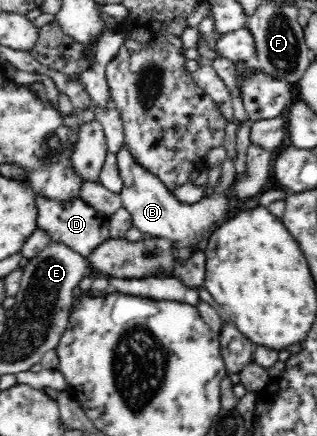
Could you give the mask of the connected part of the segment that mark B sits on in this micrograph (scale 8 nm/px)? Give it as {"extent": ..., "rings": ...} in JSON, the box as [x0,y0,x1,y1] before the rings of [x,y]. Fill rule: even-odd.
{"extent":[115,145,236,252],"rings":[[[124,145],[115,156],[117,156],[119,174],[123,178],[123,190],[120,193],[122,205],[130,213],[132,225],[143,235],[164,238],[183,246],[189,245],[189,247],[193,247],[194,252],[200,251],[197,249],[197,244],[203,239],[204,233],[207,233],[209,228],[228,212],[228,200],[224,197],[224,192],[236,178],[236,156],[231,159],[226,158],[221,163],[221,175],[215,194],[211,194],[211,197],[201,199],[195,204],[178,201],[172,191],[167,189],[167,186],[156,175],[147,172],[135,161]]]}

